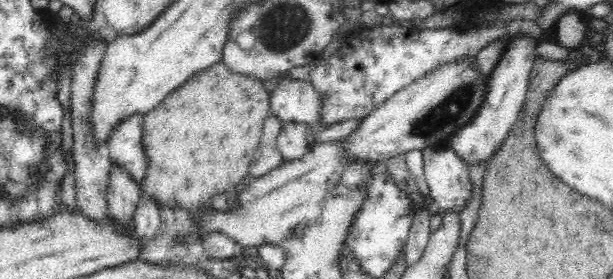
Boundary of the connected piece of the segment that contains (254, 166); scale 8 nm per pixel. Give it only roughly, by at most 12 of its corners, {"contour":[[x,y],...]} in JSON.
{"contour":[[265,120],[249,164],[253,178],[265,176],[283,161],[277,138],[283,122]]}

